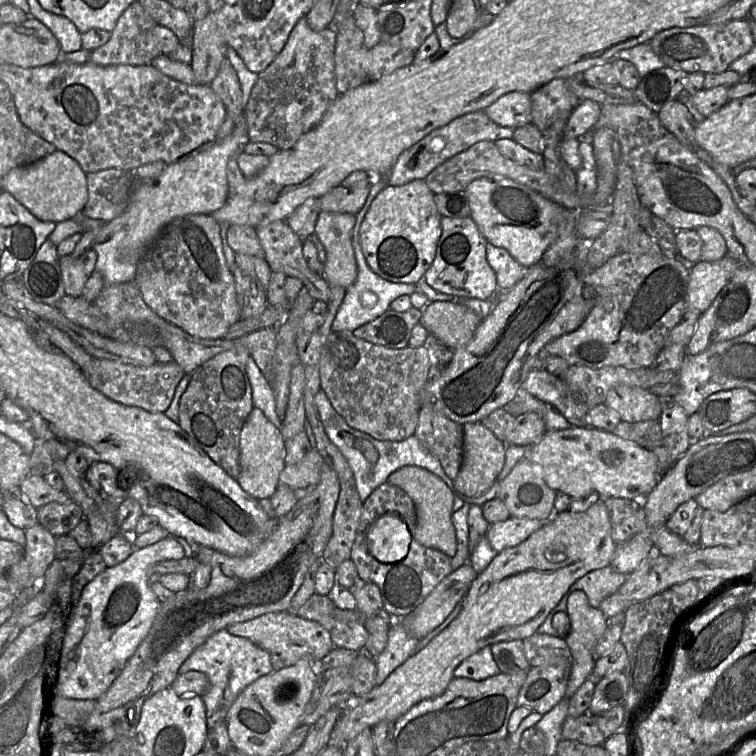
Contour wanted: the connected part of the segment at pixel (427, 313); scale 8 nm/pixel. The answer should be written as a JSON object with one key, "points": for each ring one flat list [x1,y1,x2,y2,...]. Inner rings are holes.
{"points":[[447,301,429,302,421,312,420,324,451,349,469,343,482,321,466,306]]}

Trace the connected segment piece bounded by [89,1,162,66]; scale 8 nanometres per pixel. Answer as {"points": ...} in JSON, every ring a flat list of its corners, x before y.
{"points":[[135,1,118,18,110,39,103,46,91,51,89,61,99,66,150,65,151,61,162,54,153,38,153,28,158,25,142,5]]}

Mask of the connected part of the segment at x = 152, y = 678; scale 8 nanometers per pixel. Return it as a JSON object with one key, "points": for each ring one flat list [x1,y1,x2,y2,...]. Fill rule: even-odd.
{"points":[[323,465,319,483,307,496,297,500,291,510,282,518,276,518,274,531,250,554,235,557,205,546,195,546,195,557,199,562,211,566,211,580,204,589,186,589,176,593,169,601,162,603,159,613,146,638,141,642,126,667,109,690,98,699,97,706,81,728,93,735,93,746,89,751,99,750,119,738,133,738,141,719,144,702,167,687,178,677,182,663,211,635,226,629,234,623,246,622,271,612,287,611,296,592,302,585,308,569,320,561,332,535,333,515,340,492,336,472]]}

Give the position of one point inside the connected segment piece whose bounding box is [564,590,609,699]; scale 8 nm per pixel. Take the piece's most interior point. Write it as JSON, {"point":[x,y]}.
{"point":[588,624]}

